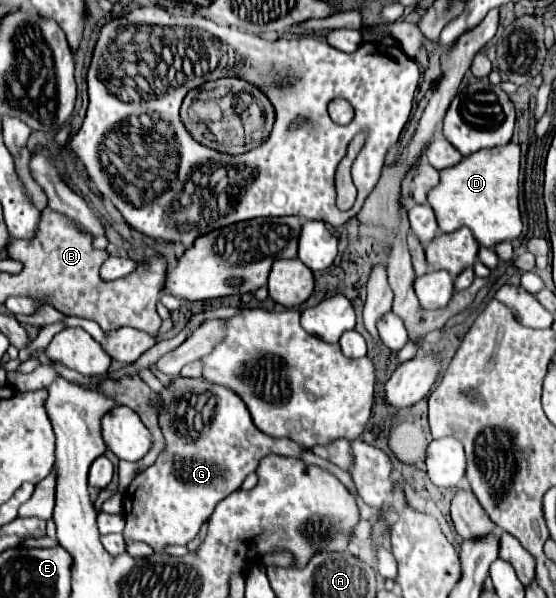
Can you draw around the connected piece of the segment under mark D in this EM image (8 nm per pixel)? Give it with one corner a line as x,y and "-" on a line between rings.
504,144
488,150
478,150
462,158
456,166
440,172
440,182
428,192
442,232
452,232
468,226
478,238
480,246
496,246
504,240
514,240
522,232
522,218
518,210
518,176
520,176
520,146

